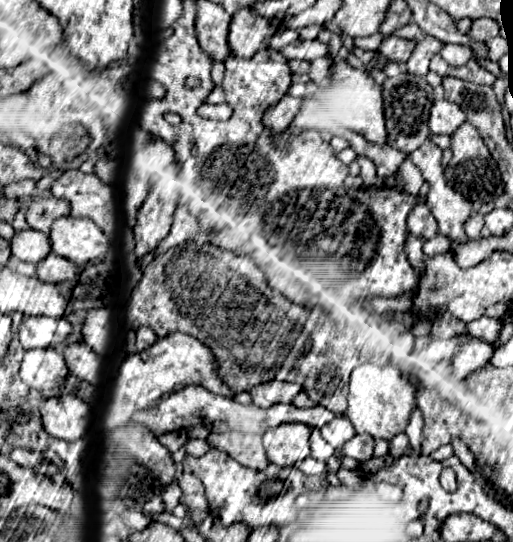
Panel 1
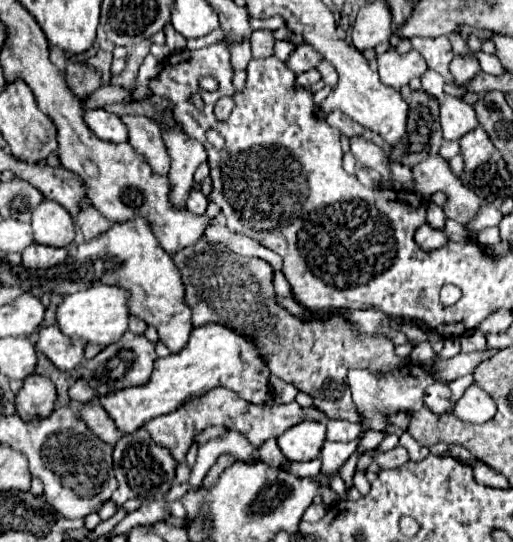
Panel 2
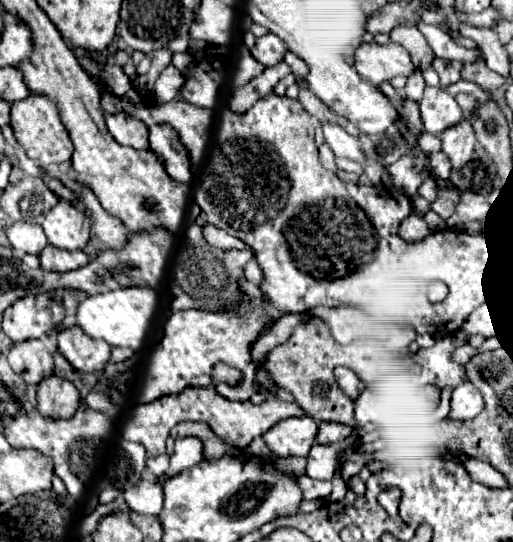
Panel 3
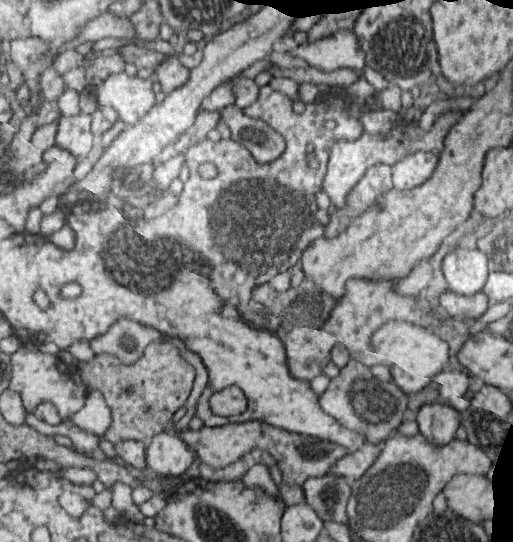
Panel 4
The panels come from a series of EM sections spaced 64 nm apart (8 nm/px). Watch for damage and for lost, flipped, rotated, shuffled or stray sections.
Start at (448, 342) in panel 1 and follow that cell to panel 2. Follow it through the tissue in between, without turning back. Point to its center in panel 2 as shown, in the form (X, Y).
(423, 354)

